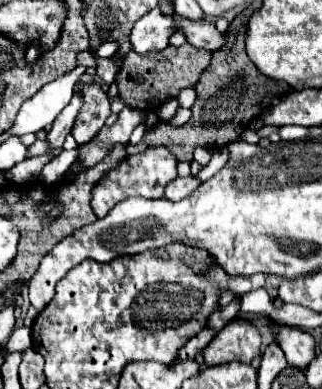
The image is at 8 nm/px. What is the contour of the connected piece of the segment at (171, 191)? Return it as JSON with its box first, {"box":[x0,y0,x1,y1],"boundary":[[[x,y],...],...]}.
{"box":[165,176,201,202],"boundary":[[[177,176],[171,184],[167,184],[167,188],[165,188],[165,198],[171,200],[171,202],[183,200],[183,198],[187,198],[199,184],[201,184],[201,180],[199,180],[197,176],[185,176],[185,178]]]}

